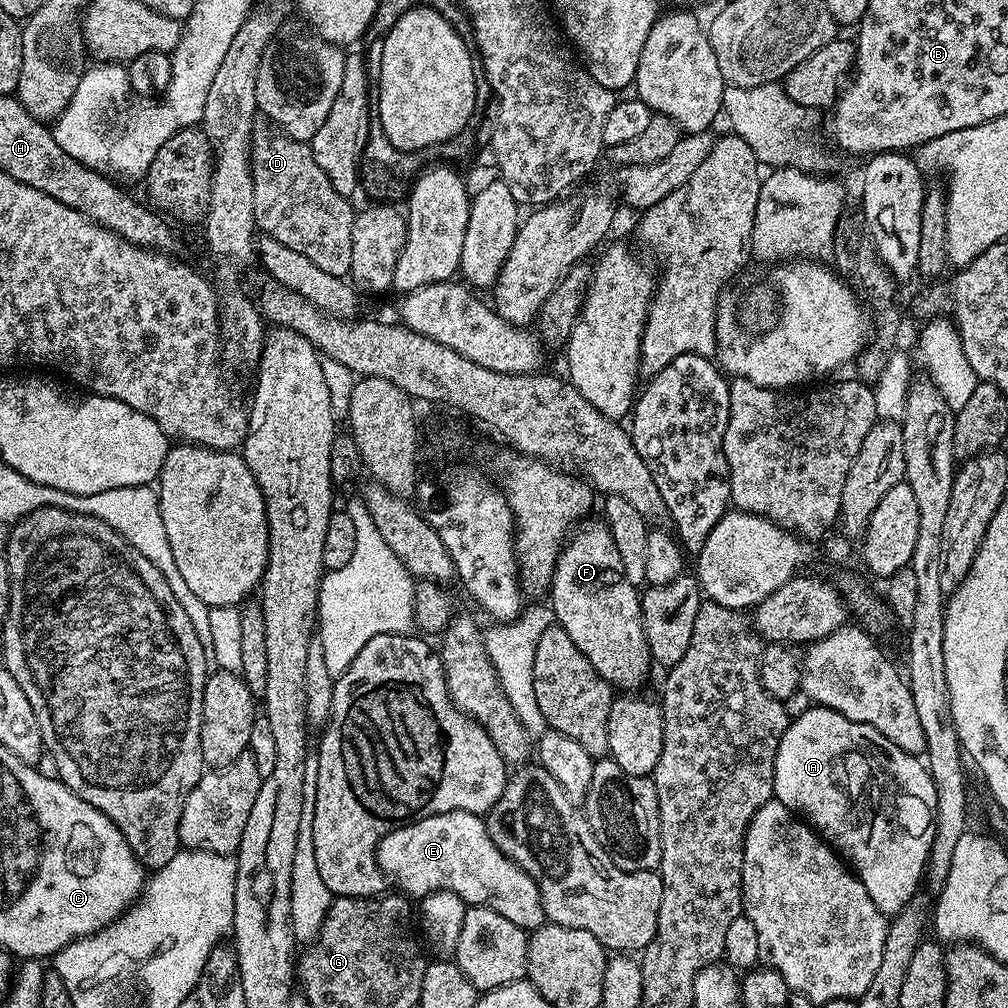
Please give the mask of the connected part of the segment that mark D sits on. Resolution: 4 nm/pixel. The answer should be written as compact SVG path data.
M257 123L252 130L252 150L250 163L252 166L252 191L260 194L256 197L256 223L259 231L265 236L272 236L278 242L306 254L314 266L322 266L335 276L347 277L352 271L350 254L352 253L352 235L356 212L351 208L349 197L338 194L334 186L330 186L330 178L322 174L322 166L314 162L311 147L303 140L290 138L286 133L271 123Z

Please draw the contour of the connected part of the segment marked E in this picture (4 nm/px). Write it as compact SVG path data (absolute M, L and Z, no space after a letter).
M454 810L446 814L434 814L411 824L403 824L380 839L376 847L376 861L389 881L397 884L399 891L409 898L423 898L433 892L453 892L468 906L489 908L514 926L525 930L535 930L545 923L542 898L538 886L530 874L526 874L510 858L498 850L488 833L487 823L475 812Z

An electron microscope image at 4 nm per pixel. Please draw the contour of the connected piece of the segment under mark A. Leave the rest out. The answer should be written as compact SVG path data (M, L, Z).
M811 706L806 713L793 719L789 723L786 734L782 734L782 742L778 744L778 754L774 758L774 790L772 794L778 802L782 802L782 806L786 806L797 816L807 821L818 833L820 839L829 848L839 853L844 863L855 872L856 877L862 882L862 886L866 886L866 894L870 894L874 906L878 906L878 910L884 916L889 918L897 916L921 891L922 881L925 879L928 867L930 846L934 842L934 834L936 833L936 791L934 790L934 782L927 770L925 761L920 756L912 756L906 750L894 746L894 742L890 742L890 738L878 734L878 730L874 730L874 726L854 722L850 718L838 714L833 708Z

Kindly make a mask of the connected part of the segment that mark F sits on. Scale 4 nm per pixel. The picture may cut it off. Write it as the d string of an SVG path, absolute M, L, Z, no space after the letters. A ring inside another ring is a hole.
M584 522L571 533L565 543L558 562L556 573L552 575L550 589L550 607L556 615L556 624L570 634L574 646L586 654L590 666L594 666L597 674L608 681L616 690L640 690L648 680L648 671L654 668L654 661L650 654L650 646L646 642L646 630L642 622L640 609L641 593L637 585L625 579L622 572L622 558L618 558L618 548L614 546L614 538L610 534L607 524Z

